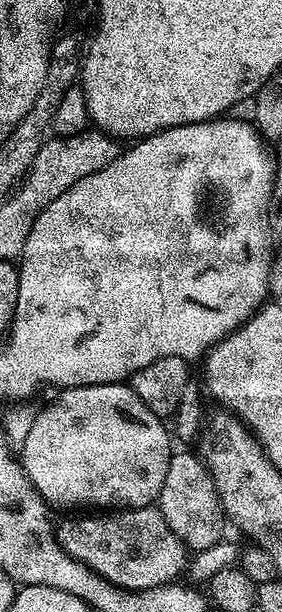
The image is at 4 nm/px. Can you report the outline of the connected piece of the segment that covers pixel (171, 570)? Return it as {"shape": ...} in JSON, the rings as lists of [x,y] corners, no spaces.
{"shape":[[[157,506],[118,509],[113,513],[86,513],[83,519],[66,519],[56,527],[58,544],[73,557],[100,573],[109,583],[128,591],[143,591],[173,583],[188,563],[188,549],[168,529]]]}

